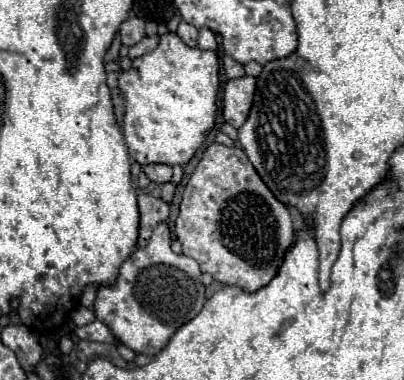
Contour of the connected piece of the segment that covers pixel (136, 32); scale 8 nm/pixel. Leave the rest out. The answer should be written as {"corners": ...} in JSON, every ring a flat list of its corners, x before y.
{"corners":[[132,16,120,24,120,36,124,46,134,46,144,38,144,20,138,16]]}

